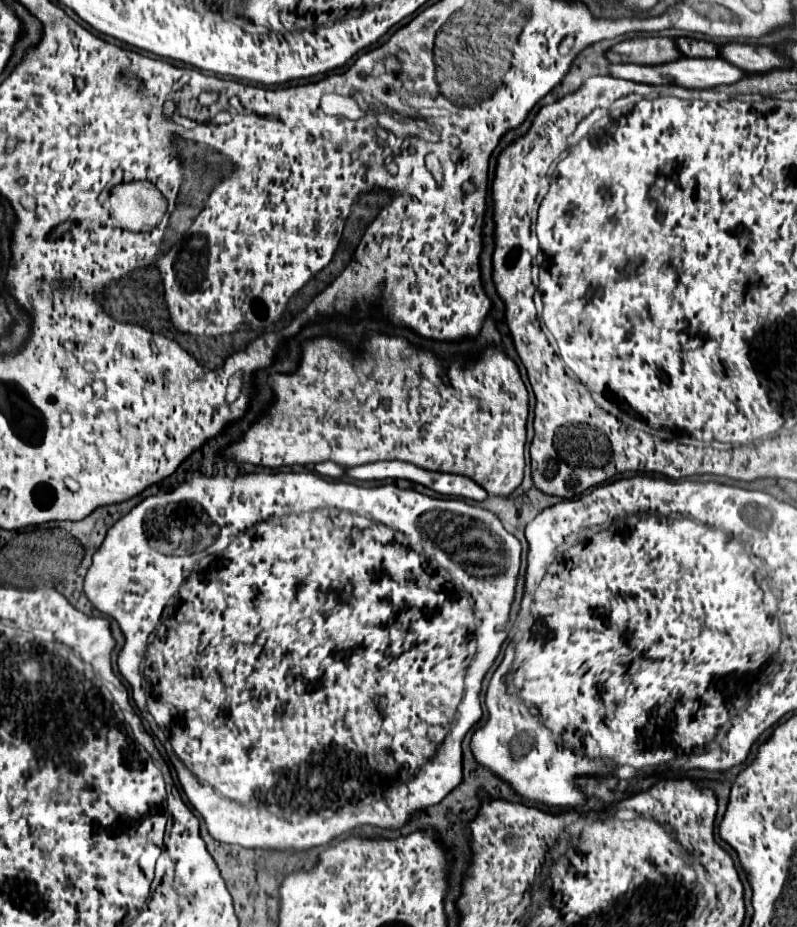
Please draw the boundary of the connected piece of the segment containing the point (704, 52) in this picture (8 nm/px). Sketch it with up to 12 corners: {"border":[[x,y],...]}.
{"border":[[675,38],[683,56],[717,58],[717,44]]}

